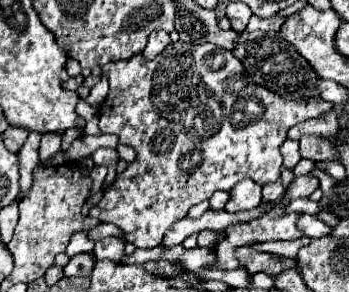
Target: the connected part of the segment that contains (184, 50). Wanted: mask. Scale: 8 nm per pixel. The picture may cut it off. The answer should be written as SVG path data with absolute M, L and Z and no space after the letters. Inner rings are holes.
M170 43L154 61L144 59L140 53L126 61L110 61L102 67L102 75L110 81L110 91L102 105L108 109L100 111L100 131L118 135L120 143L130 145L136 151L136 159L128 169L108 187L96 207L90 209L90 217L102 223L114 223L122 229L128 243L136 247L156 247L162 243L166 231L180 219L186 217L192 205L198 205L212 197L216 191L230 191L238 181L252 179L258 185L278 181L282 155L280 145L286 139L286 131L310 117L320 117L330 111L332 105L326 101L290 103L278 95L254 85L244 65L224 49L216 45L192 45L192 43Z

